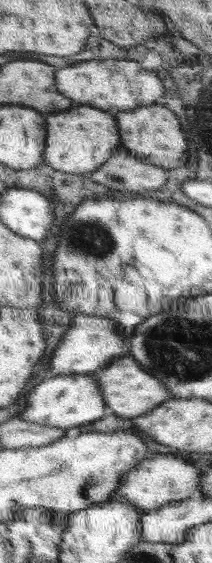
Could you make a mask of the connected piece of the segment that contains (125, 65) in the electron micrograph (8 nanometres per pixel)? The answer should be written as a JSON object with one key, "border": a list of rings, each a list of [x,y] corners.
{"border":[[[124,59],[84,61],[78,65],[60,69],[56,73],[56,87],[64,97],[76,99],[82,105],[92,105],[92,107],[104,109],[104,112],[114,113],[114,109],[118,112],[152,105],[158,97],[162,97],[164,85],[158,77],[157,73],[152,73],[152,70],[144,68],[136,61]]]}

